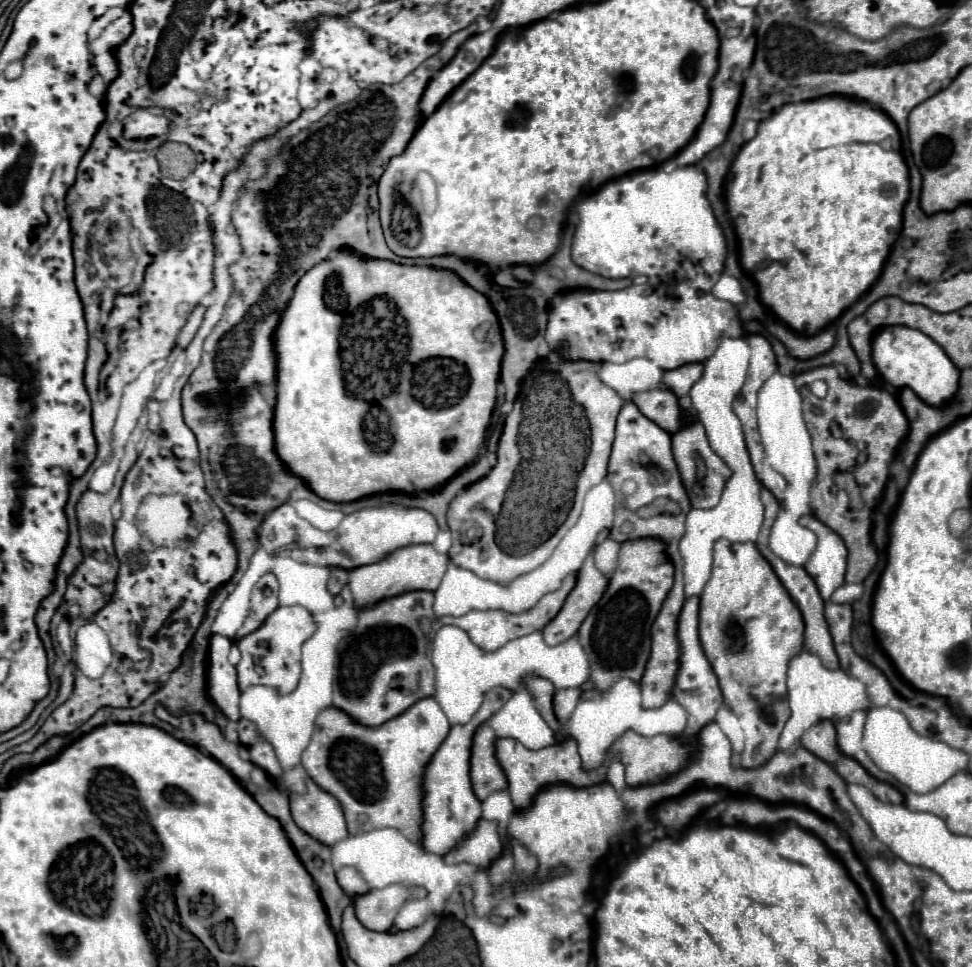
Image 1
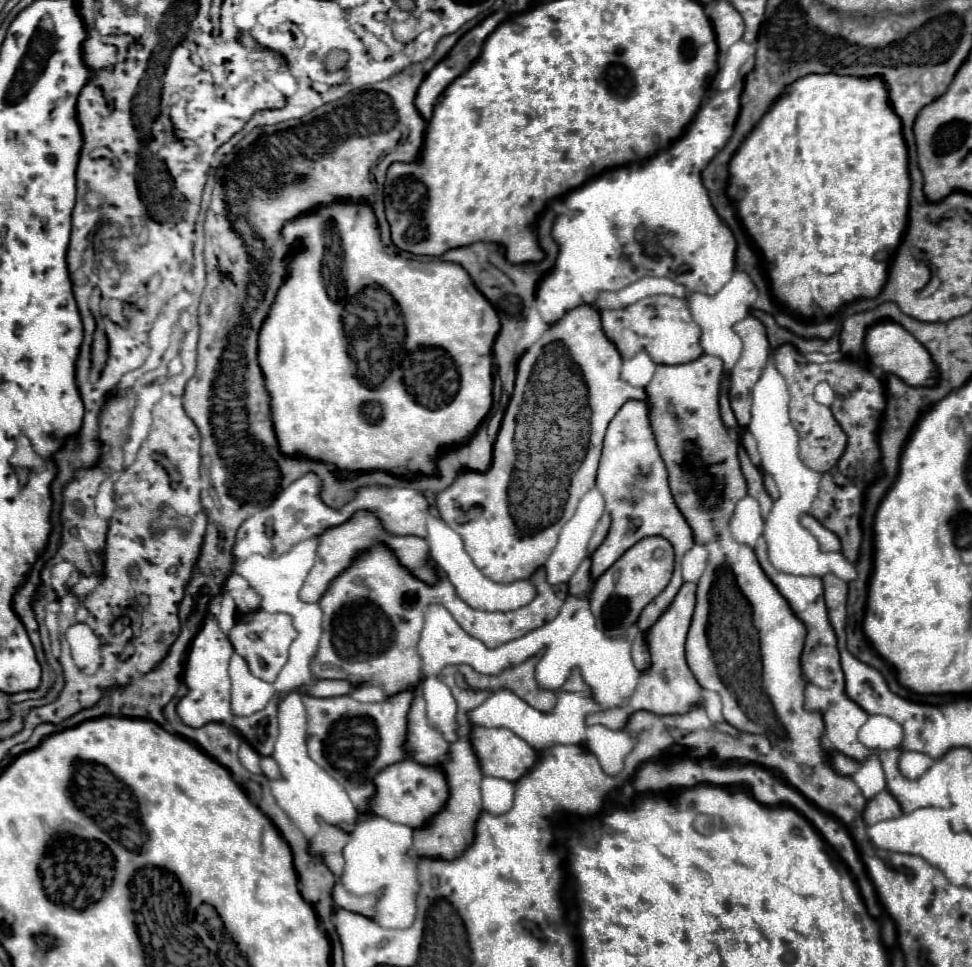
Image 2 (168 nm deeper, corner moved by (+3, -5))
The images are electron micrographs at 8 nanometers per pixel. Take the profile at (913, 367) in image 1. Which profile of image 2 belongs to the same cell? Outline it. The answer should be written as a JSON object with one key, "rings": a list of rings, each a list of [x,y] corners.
{"rings":[[[883,321],[873,325],[865,337],[865,353],[871,365],[881,367],[885,373],[899,375],[899,379],[911,383],[911,387],[923,387],[923,383],[935,383],[935,363],[929,351],[909,331],[899,327],[899,323]]]}

